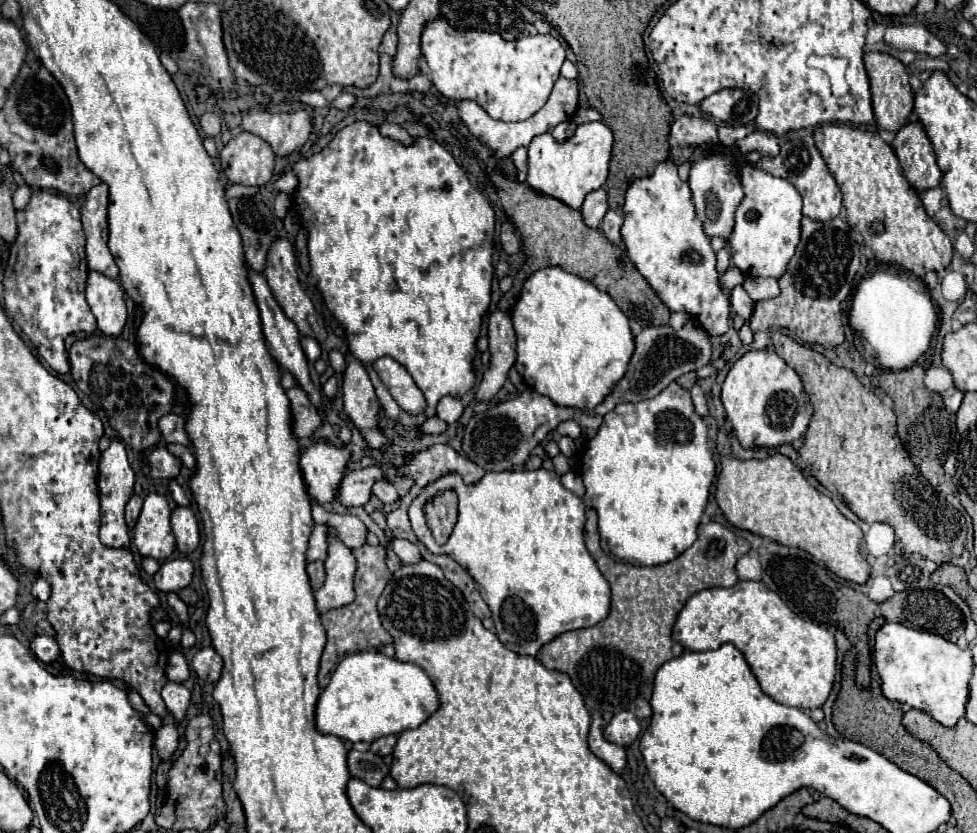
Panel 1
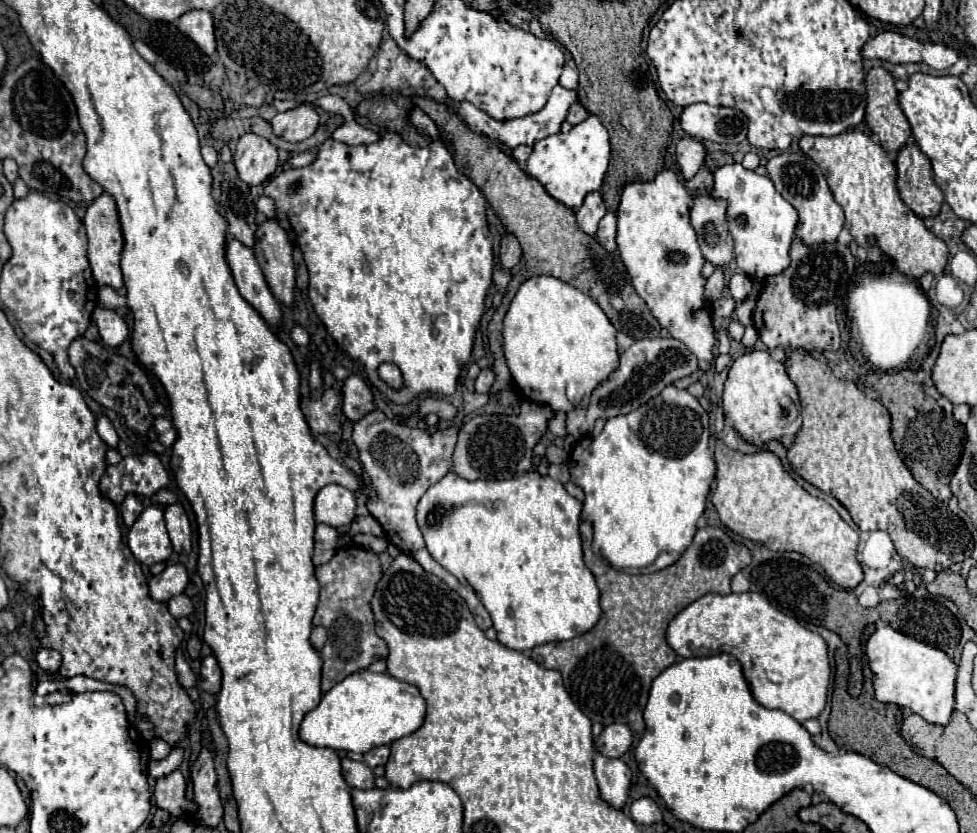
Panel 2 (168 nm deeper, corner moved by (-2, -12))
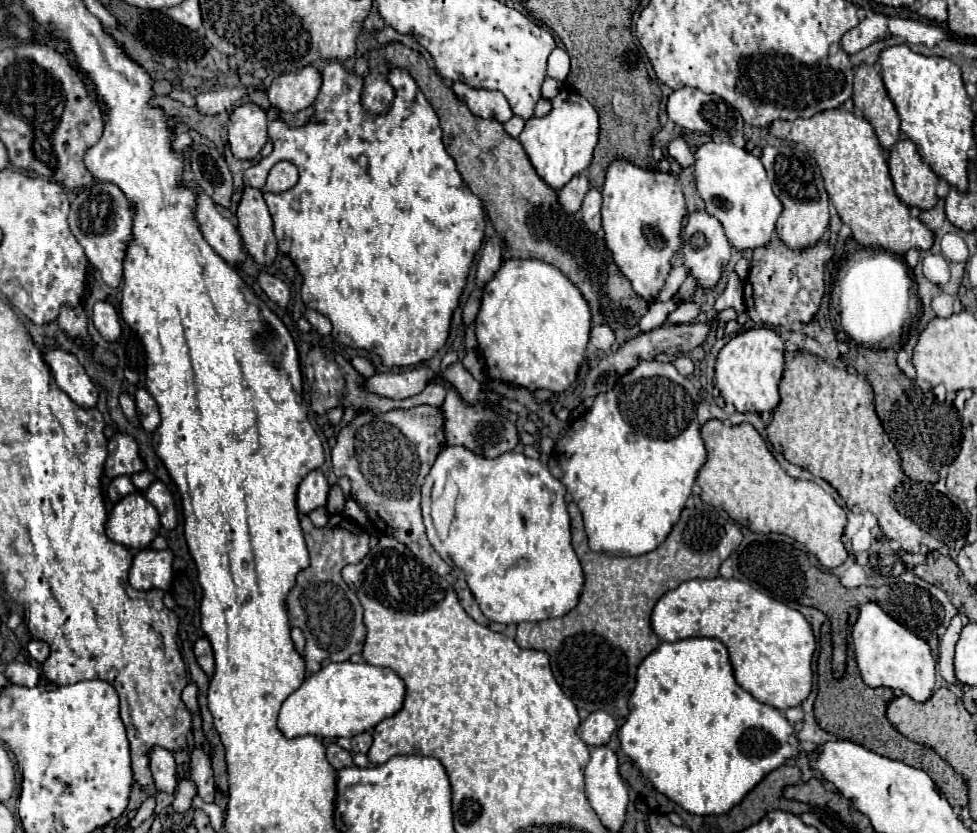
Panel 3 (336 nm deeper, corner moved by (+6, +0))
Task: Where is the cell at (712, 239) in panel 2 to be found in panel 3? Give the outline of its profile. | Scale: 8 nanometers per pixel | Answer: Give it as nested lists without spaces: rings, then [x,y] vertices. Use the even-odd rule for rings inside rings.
[[[696,210],[688,216],[688,224],[682,232],[682,238],[684,238],[684,246],[682,246],[684,266],[698,280],[700,286],[704,286],[704,288],[716,286],[722,276],[722,270],[726,268],[726,264],[730,260],[730,242],[724,234],[722,224],[714,216],[710,216],[706,210],[702,210],[702,212]]]

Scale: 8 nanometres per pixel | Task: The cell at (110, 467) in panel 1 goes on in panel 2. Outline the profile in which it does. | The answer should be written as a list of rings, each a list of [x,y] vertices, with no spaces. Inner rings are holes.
[[[98,416],[96,418],[96,430],[98,430],[98,434],[100,434],[100,438],[108,444],[108,446],[112,446],[112,448],[116,448],[118,446],[118,434],[116,434],[116,430],[114,430],[114,426],[112,426],[112,422],[108,420],[108,416]]]

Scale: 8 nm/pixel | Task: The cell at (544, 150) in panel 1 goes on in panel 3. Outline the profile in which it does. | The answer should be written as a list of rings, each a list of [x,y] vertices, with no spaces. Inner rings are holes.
[[[566,86],[556,98],[552,98],[552,112],[548,116],[526,120],[518,140],[538,176],[554,190],[560,190],[592,162],[592,154],[598,144],[598,112],[584,96]]]

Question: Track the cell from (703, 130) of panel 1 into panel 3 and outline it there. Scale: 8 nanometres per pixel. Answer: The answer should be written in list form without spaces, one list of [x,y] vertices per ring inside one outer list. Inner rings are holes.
[[[676,136],[676,138],[670,140],[670,144],[668,144],[668,154],[670,154],[680,166],[690,166],[690,164],[694,164],[694,156],[692,156],[692,152],[690,152],[690,148],[688,148],[688,144],[686,144],[686,140],[684,140],[682,136]]]

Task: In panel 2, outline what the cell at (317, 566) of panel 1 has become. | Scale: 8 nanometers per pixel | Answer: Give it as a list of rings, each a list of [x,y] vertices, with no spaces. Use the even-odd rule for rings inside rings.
[[[356,544],[348,548],[338,548],[330,562],[316,566],[316,578],[320,582],[320,602],[312,624],[326,628],[326,644],[320,652],[322,658],[322,692],[328,692],[334,684],[346,676],[364,670],[376,660],[388,656],[388,646],[374,632],[374,614],[370,600],[376,592],[376,582],[380,580],[382,570],[378,554],[364,550]]]

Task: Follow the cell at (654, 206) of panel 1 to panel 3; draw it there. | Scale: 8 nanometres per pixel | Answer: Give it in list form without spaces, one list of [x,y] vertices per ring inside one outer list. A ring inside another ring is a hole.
[[[616,160],[608,166],[606,182],[602,186],[602,228],[606,232],[606,246],[614,256],[614,262],[622,274],[630,280],[634,292],[648,304],[654,304],[658,292],[664,288],[668,274],[672,272],[672,256],[682,248],[682,220],[686,216],[686,202],[682,190],[672,174],[660,170],[638,168],[626,160]]]

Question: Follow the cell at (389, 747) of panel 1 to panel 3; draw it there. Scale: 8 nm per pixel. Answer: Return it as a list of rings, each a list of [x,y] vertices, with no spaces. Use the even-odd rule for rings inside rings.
[[[362,732],[362,734],[354,736],[350,742],[352,742],[352,750],[354,750],[354,754],[356,754],[356,752],[366,754],[366,752],[370,750],[370,746],[372,746],[372,734],[370,734],[370,732]]]

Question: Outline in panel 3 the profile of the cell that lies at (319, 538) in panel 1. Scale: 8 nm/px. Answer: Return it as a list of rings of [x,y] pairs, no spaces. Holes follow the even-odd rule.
[[[316,508],[314,512],[308,514],[308,518],[312,520],[312,524],[314,524],[316,528],[324,528],[326,522],[328,522],[328,510],[326,510],[326,508]]]

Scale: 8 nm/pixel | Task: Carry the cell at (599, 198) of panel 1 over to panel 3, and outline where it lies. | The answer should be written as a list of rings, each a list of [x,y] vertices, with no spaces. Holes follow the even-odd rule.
[[[582,172],[582,174],[574,176],[574,180],[570,180],[570,184],[566,184],[566,188],[558,190],[558,202],[562,204],[562,208],[568,214],[576,214],[580,210],[582,200],[588,190],[590,190],[590,182],[588,182],[588,176]]]

